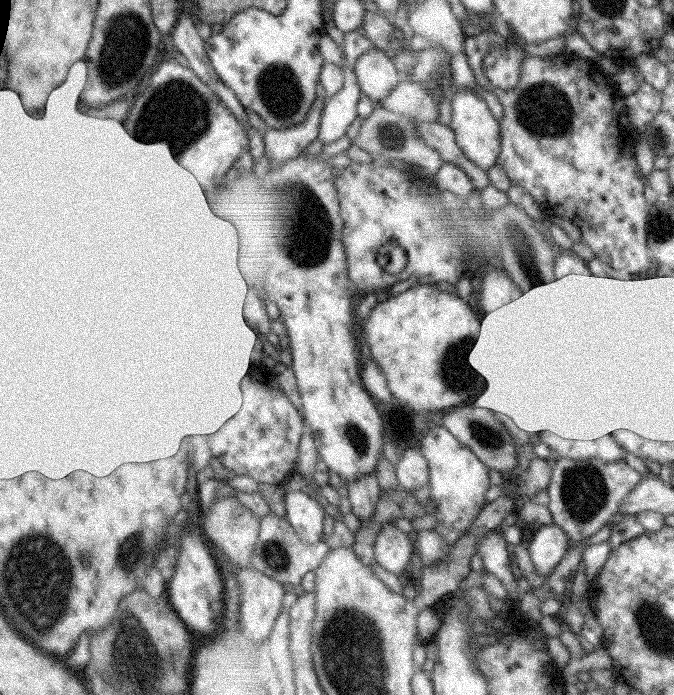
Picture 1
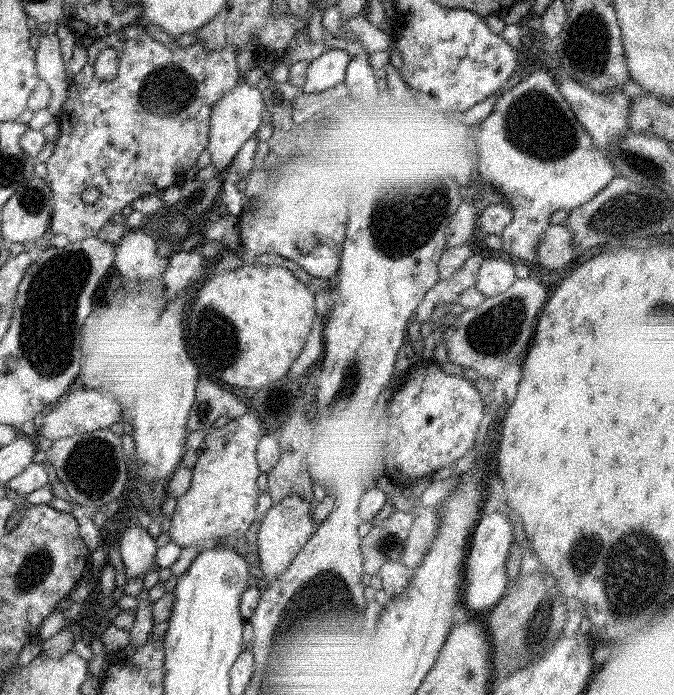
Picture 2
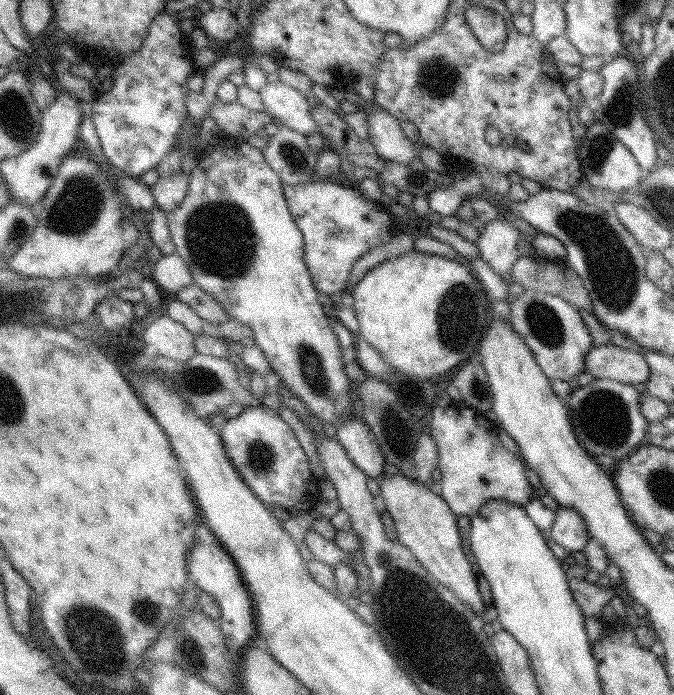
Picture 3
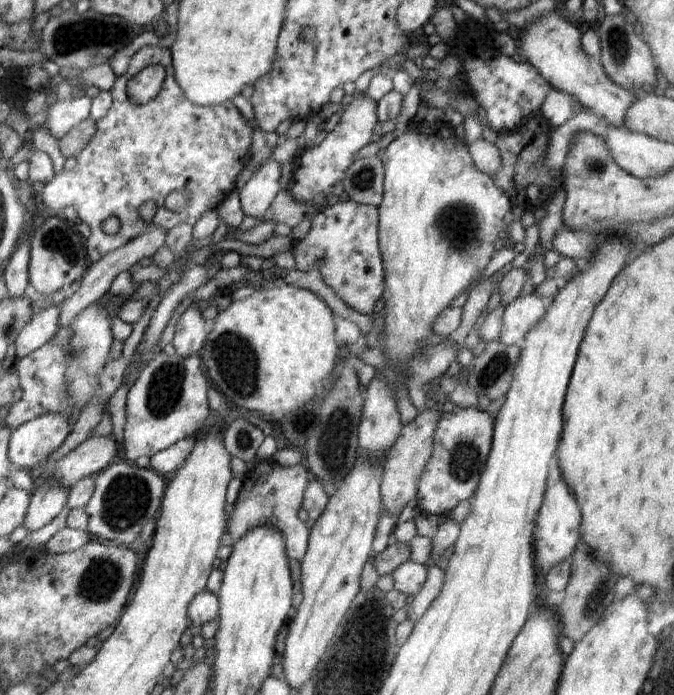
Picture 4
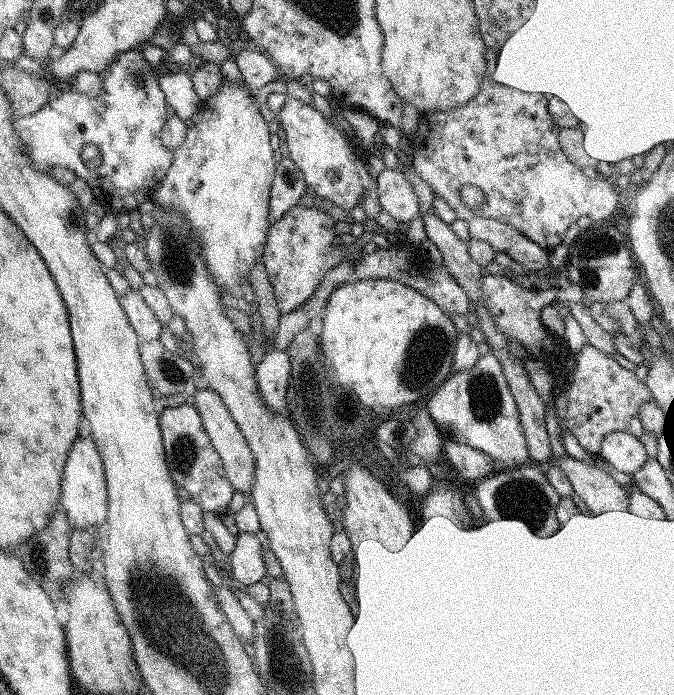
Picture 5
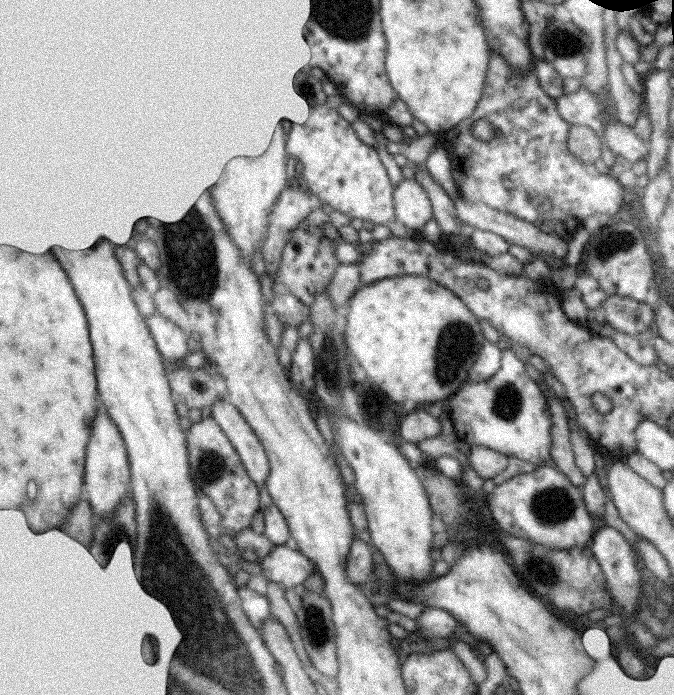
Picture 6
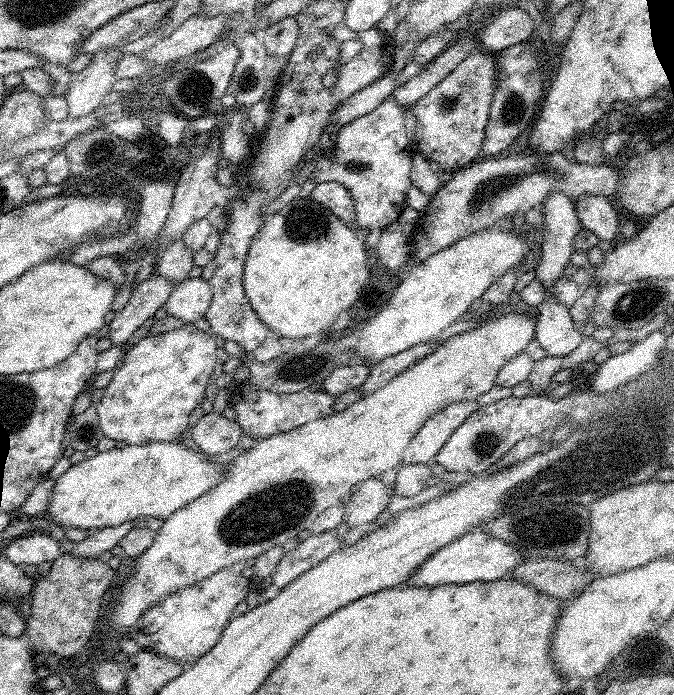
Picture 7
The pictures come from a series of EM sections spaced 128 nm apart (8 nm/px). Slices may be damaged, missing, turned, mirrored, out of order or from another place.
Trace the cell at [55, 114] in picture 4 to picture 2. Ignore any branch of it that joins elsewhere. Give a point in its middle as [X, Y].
[48, 61]

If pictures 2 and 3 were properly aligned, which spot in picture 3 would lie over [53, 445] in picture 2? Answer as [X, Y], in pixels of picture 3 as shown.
[634, 388]

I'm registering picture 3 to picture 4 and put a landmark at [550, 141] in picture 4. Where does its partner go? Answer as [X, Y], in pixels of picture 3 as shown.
[103, 177]

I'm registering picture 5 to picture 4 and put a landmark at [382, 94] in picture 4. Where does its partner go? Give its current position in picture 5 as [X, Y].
[279, 88]

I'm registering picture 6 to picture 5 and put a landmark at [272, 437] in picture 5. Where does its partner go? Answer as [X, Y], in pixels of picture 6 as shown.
[297, 443]

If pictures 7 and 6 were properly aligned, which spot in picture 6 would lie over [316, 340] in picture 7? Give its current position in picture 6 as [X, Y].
[349, 329]

